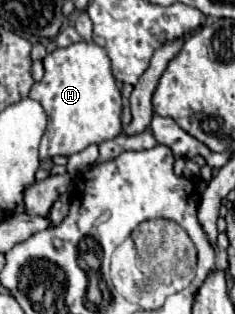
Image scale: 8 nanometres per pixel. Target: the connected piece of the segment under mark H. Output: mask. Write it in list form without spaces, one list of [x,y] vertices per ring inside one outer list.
[[[79,41],[65,49],[55,49],[43,59],[45,75],[33,83],[29,97],[39,101],[49,117],[39,157],[73,155],[83,151],[91,143],[103,143],[123,133],[121,125],[121,93],[111,73],[111,61],[107,51],[95,43]]]

